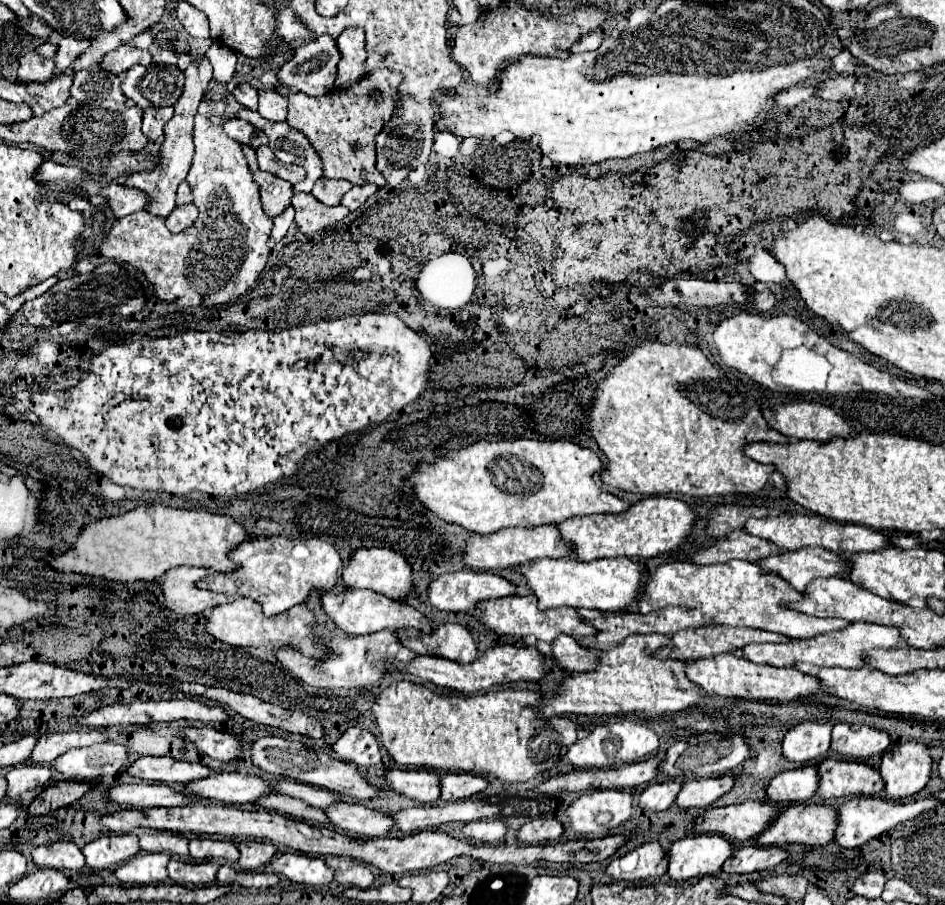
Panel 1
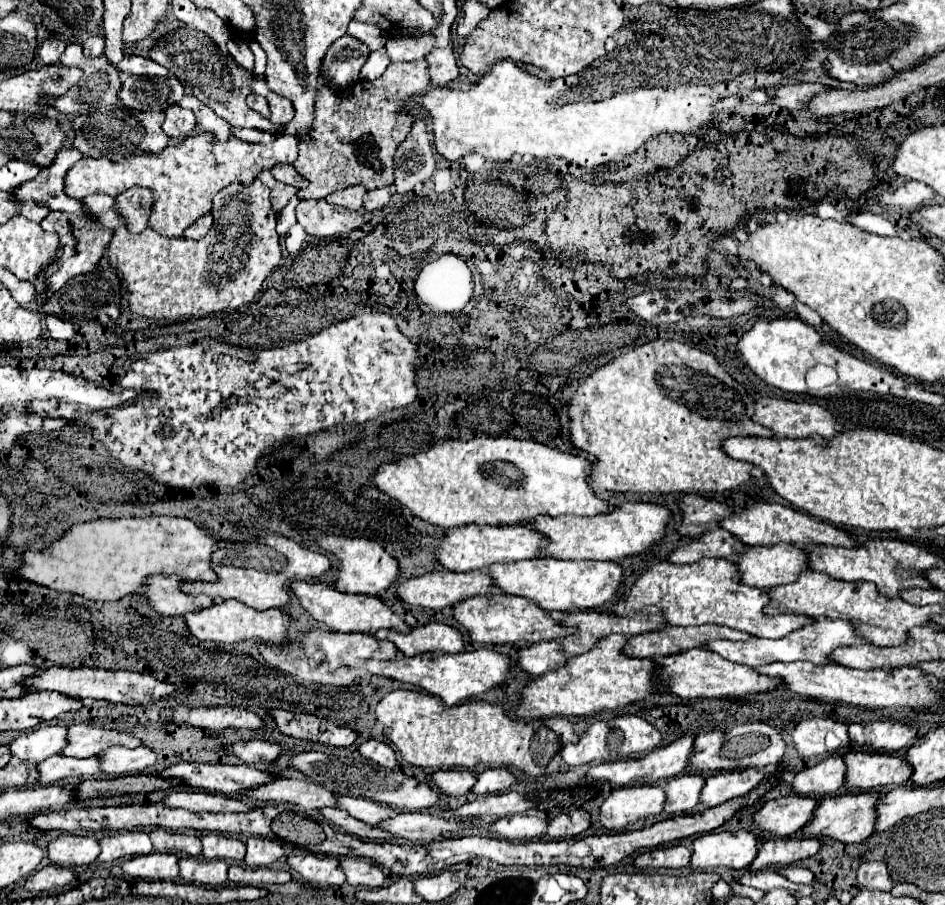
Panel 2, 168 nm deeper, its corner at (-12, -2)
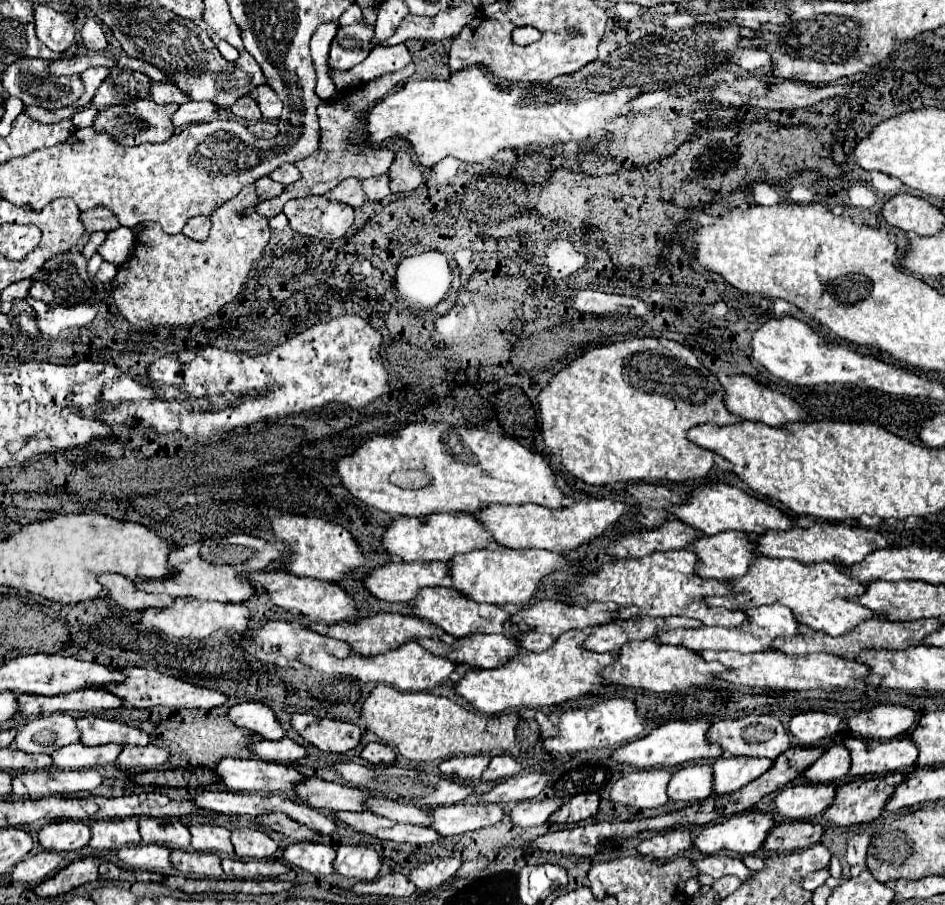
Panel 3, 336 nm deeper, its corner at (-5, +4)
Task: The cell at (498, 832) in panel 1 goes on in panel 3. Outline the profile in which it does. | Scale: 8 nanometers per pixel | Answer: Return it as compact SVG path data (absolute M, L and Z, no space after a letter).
M543 797L543 799L523 801L523 803L517 803L509 811L509 817L519 827L543 825L561 805L563 805L563 801L559 797Z

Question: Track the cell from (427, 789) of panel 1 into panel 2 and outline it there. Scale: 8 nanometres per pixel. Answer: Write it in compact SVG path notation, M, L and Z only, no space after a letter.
M450 769L450 771L436 771L432 775L432 781L444 795L464 795L476 783L476 775L470 771Z

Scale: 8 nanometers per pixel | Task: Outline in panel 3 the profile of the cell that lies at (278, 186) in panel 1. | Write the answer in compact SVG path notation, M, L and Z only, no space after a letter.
M263 177L261 181L257 181L257 197L259 199L271 199L271 197L277 197L279 193L283 193L283 185L281 183L275 183L273 179L269 177Z

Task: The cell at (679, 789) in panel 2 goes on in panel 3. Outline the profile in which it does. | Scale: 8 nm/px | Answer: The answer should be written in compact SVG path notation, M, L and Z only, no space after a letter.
M691 765L691 767L683 767L679 771L673 773L673 781L669 783L669 797L673 801L703 801L707 797L713 795L713 771L711 771L711 765Z

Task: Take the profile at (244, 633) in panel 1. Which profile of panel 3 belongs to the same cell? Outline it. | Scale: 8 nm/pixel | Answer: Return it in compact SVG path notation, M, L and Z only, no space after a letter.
M177 597L173 605L165 609L145 609L141 611L139 617L141 625L179 639L203 639L217 631L245 633L247 621L249 621L249 609L243 603L215 603L215 601L201 601L193 597Z

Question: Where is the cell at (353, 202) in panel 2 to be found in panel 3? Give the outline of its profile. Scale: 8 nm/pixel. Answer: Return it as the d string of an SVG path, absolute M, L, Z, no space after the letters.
M345 179L341 181L335 189L327 191L325 197L329 201L337 201L337 203L347 203L351 207L359 207L365 201L365 193L361 189L361 181L359 179Z

